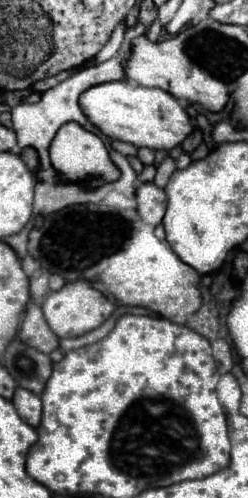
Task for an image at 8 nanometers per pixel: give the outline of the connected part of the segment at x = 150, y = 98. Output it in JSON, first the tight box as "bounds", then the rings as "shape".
{"bounds":[78,82,194,150],"shape":[[[102,82],[90,88],[90,94],[84,92],[78,100],[82,112],[90,118],[104,136],[134,144],[136,148],[152,148],[152,150],[170,150],[184,142],[184,138],[194,130],[188,120],[182,104],[160,88],[142,88],[130,82]]]}

